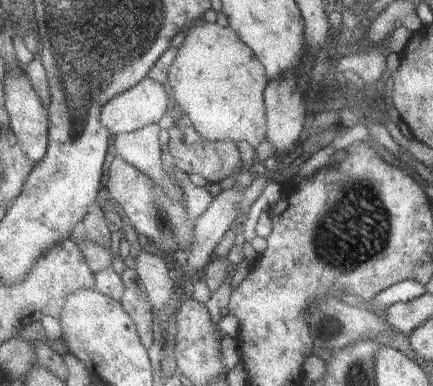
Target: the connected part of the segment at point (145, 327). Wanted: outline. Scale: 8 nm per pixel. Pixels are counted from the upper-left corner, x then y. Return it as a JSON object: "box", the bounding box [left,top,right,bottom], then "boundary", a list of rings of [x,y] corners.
{"box":[121,268,155,348],"boundary":[[[126,268],[121,275],[125,291],[121,303],[138,326],[138,332],[146,348],[153,347],[155,315],[149,294],[135,269]]]}

